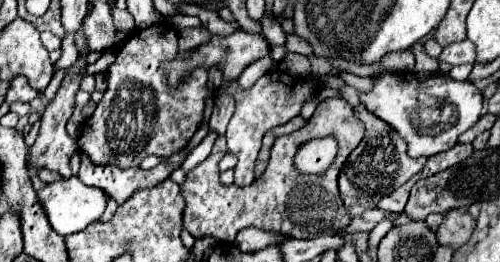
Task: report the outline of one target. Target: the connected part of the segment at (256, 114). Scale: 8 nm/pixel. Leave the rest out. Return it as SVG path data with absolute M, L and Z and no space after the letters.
M272 70L268 74L264 74L250 90L242 90L238 86L238 82L232 82L226 92L234 96L236 100L236 110L230 118L228 124L228 152L234 154L238 158L238 164L234 168L236 172L236 180L234 184L244 186L254 182L255 178L255 164L256 154L259 153L262 146L262 139L265 133L280 126L284 122L288 122L290 118L300 114L300 108L306 100L310 100L310 94L316 90L316 84L308 84L302 78L292 78L290 74L282 72L282 70Z

